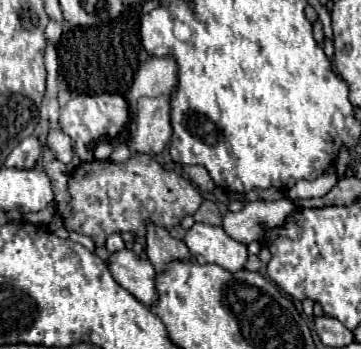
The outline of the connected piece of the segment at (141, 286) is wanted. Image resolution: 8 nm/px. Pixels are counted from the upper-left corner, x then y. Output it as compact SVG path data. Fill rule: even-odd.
M121 250L111 256L109 270L113 278L129 290L139 302L153 306L157 302L157 288L155 288L155 268L149 260L141 260L131 250Z

